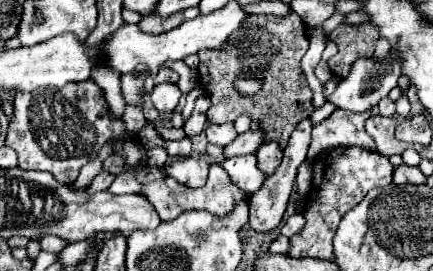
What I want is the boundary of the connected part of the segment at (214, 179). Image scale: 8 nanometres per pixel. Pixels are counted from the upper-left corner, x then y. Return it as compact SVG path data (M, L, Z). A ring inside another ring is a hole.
M211 163L207 183L201 189L189 189L189 187L183 187L181 183L173 181L171 177L163 177L159 181L153 181L153 183L143 185L141 187L141 195L145 195L151 201L151 205L159 213L161 221L171 221L181 211L189 211L189 209L205 209L205 211L209 211L213 215L225 215L225 213L231 213L235 209L237 201L243 201L247 197L247 193L243 189L239 189L231 181L229 173L221 165L217 165L217 163Z

